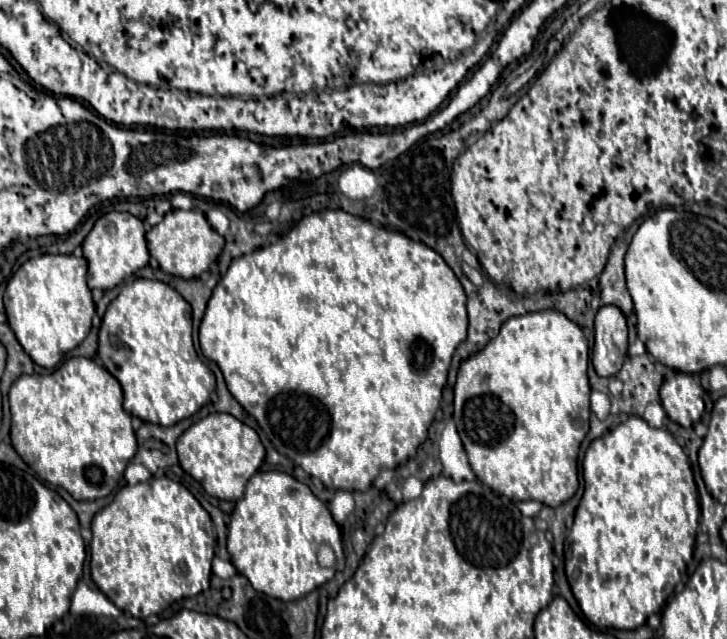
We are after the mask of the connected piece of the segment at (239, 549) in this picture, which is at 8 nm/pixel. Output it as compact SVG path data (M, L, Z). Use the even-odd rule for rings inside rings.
M279 470L257 472L249 480L245 496L230 515L227 550L237 572L247 576L257 592L279 600L297 600L309 594L345 566L341 530L327 504L321 502L307 484ZM321 544L329 544L335 550L337 564L333 568L319 566L317 548Z

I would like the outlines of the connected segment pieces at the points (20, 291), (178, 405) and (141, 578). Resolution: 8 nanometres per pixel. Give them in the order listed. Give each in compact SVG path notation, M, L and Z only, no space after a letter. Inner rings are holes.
M43 254L27 260L7 284L5 314L31 360L43 368L55 368L91 330L95 302L87 286L87 260L73 254Z
M137 278L121 288L119 296L109 304L103 316L97 358L119 380L123 388L123 408L143 422L171 426L195 414L215 390L215 374L205 362L201 362L193 348L189 302L173 286L159 280Z
M167 476L151 478L135 486L123 486L113 502L95 514L91 530L91 578L119 610L131 612L135 618L145 620L151 614L163 612L179 598L197 596L210 588L211 564L215 555L211 516L183 484L173 482Z

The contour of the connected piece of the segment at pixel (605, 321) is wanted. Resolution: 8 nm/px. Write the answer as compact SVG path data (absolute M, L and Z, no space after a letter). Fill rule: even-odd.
M601 306L595 316L593 366L599 376L615 376L627 356L627 320L617 306Z

